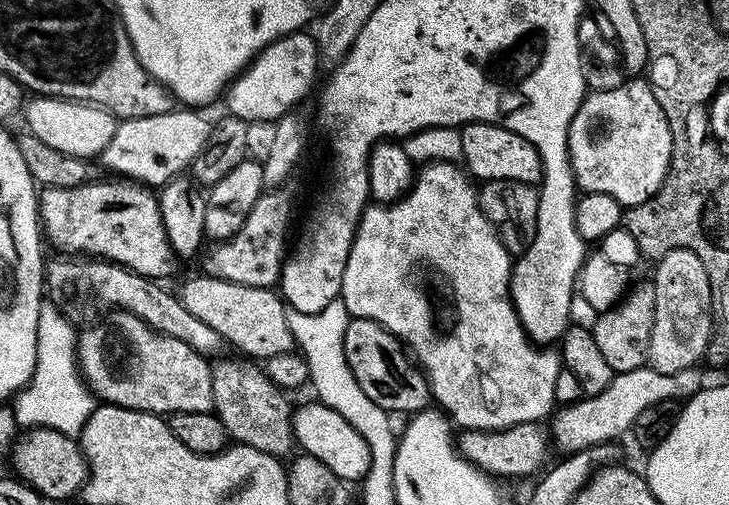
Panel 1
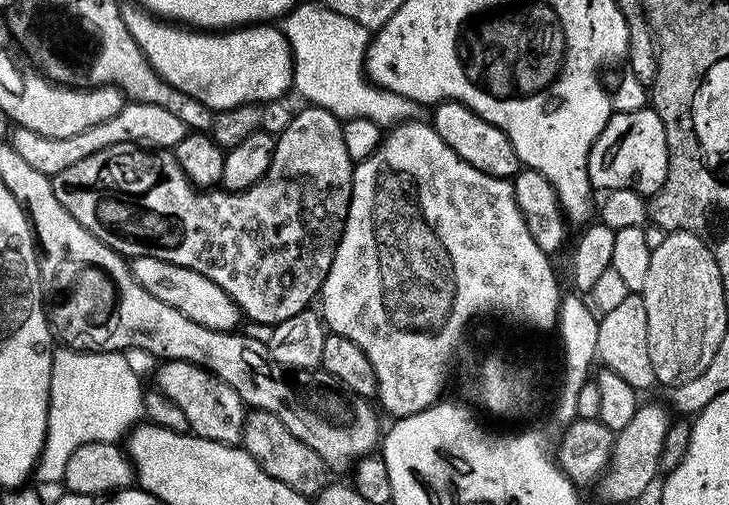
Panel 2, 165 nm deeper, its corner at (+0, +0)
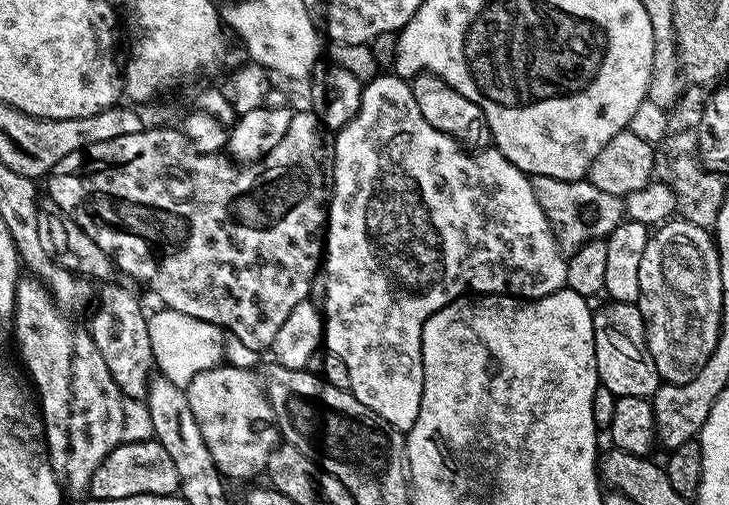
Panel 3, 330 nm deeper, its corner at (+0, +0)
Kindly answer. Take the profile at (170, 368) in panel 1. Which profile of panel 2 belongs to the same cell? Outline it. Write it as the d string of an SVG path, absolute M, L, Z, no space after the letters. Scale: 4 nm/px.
M170 360L159 366L161 368L156 372L155 387L163 392L166 398L182 406L182 414L186 414L189 429L195 435L223 444L241 443L246 406L233 388L226 386L226 382L213 376L207 368L187 364L185 360Z

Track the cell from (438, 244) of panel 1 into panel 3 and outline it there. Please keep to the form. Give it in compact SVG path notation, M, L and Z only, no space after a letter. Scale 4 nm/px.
M378 74L364 84L362 106L358 114L346 127L335 133L334 165L330 170L330 203L328 205L328 222L326 225L326 243L322 260L322 284L324 280L324 318L323 347L342 362L346 362L346 374L350 374L348 391L362 402L378 418L390 422L398 431L407 433L416 425L416 419L422 406L422 390L424 389L424 367L422 366L422 326L430 314L442 310L450 302L461 299L469 288L472 294L507 294L530 300L537 300L559 292L565 287L568 260L562 251L556 236L552 232L550 222L538 204L538 198L532 189L532 182L527 172L523 172L514 162L510 162L498 150L480 150L473 154L469 149L452 136L442 134L442 130L434 130L426 118L422 118L422 110L418 110L418 102L414 102L412 85L407 79L395 74L383 76Z

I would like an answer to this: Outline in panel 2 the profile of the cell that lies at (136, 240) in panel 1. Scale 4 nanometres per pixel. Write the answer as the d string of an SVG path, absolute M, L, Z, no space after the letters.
M304 106L301 112L293 115L290 126L286 126L284 132L279 133L276 141L276 149L272 155L270 166L266 174L254 186L244 189L243 192L229 192L227 190L201 190L193 187L187 174L178 164L173 153L168 150L153 150L139 144L112 144L106 150L98 150L98 154L90 154L90 158L82 158L62 174L52 177L54 194L90 234L94 234L106 246L119 252L125 258L133 256L149 256L150 258L162 258L162 262L174 262L178 266L186 266L190 270L198 270L198 274L206 274L210 282L218 282L222 290L239 306L241 313L248 316L256 324L268 324L275 326L286 322L286 318L294 318L294 314L305 311L308 304L317 299L318 293L324 286L324 279L334 262L336 247L340 245L340 235L344 233L344 223L348 217L348 207L352 197L352 170L354 162L350 154L346 154L346 138L344 137L344 125L339 116L330 114L330 110L315 106Z

